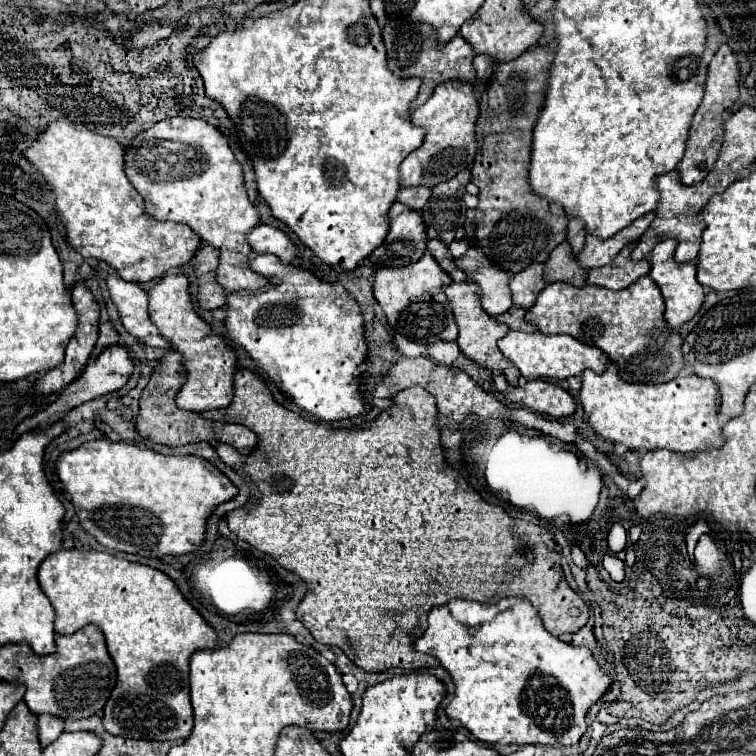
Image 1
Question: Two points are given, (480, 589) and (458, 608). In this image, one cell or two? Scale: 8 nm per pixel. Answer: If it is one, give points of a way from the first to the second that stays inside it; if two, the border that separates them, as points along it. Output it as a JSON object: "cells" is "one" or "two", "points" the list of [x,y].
{"cells":"two","points":[[426,631],[428,627],[427,617],[430,610],[434,606],[447,604],[454,598],[476,599],[486,604],[496,604],[502,598],[519,598]]}

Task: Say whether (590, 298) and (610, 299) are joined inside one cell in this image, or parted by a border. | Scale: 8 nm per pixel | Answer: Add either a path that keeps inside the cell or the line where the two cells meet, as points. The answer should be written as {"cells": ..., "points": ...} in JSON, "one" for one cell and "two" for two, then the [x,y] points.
{"cells":"one","points":[[587,309],[605,305]]}

